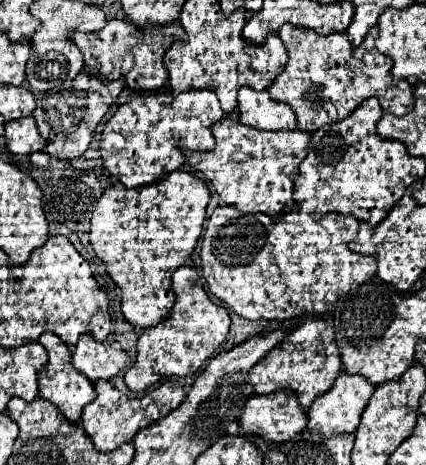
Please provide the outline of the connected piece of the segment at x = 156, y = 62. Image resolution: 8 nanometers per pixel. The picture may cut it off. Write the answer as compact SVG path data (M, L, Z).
M125 17L109 19L107 25L97 33L73 33L69 39L81 49L85 57L85 65L91 67L89 73L101 73L103 79L111 81L117 77L125 77L127 85L135 91L153 91L165 85L167 81L167 69L163 65L165 49L175 39L185 39L185 29L179 21L167 23L167 25L149 25L139 29L137 25L129 23Z

